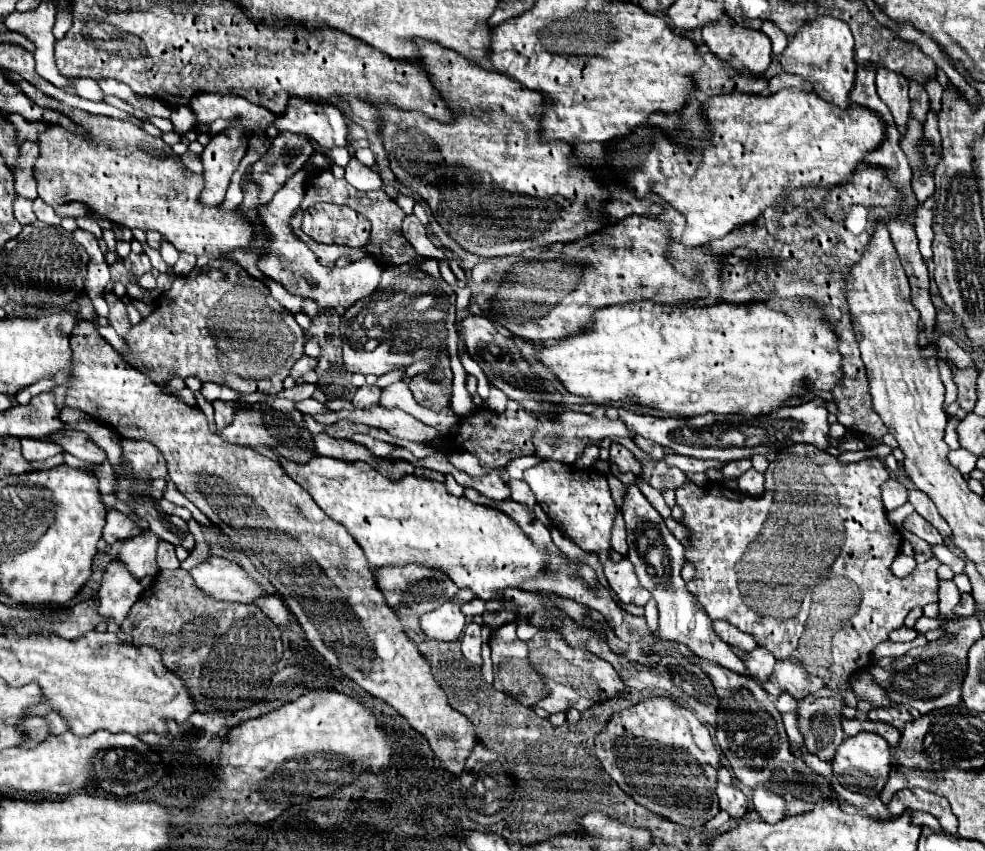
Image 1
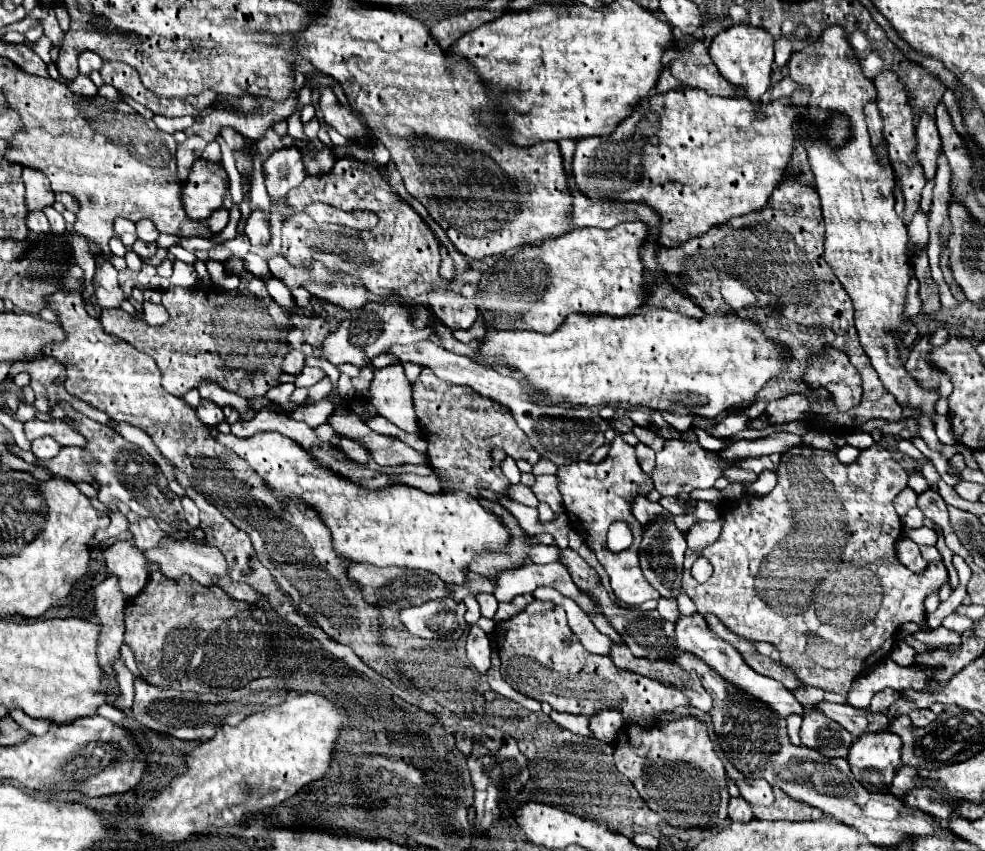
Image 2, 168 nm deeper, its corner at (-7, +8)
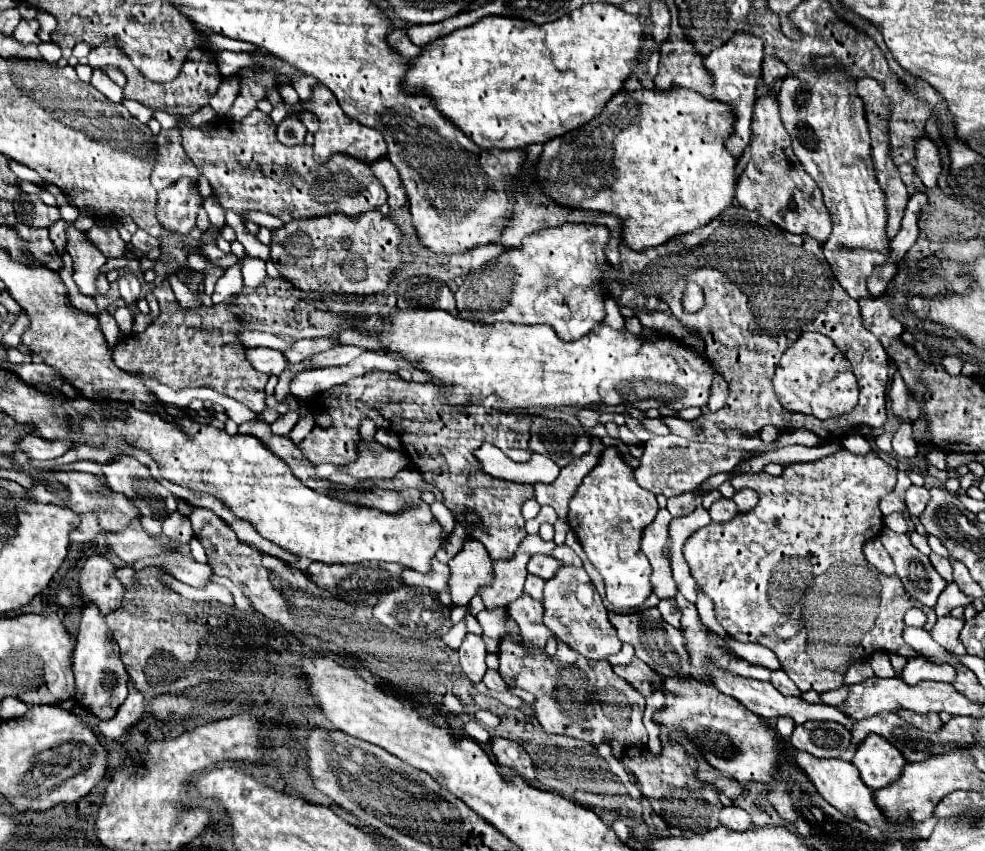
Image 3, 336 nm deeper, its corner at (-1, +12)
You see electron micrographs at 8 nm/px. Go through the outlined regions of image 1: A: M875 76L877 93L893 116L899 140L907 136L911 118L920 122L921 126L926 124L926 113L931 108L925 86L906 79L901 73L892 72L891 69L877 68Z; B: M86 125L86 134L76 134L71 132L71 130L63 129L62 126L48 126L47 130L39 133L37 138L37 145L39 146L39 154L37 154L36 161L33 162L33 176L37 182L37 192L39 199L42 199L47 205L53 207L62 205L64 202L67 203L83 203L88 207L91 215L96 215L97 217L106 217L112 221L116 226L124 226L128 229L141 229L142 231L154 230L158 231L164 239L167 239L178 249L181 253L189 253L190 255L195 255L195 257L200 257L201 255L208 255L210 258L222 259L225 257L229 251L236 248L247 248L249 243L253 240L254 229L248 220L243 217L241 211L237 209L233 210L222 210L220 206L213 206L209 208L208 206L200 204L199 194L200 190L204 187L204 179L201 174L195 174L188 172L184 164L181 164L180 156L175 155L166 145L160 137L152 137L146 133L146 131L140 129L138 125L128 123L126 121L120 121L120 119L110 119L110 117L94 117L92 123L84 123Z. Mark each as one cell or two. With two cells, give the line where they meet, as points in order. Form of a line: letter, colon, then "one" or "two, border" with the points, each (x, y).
A: two, border (909, 80), (908, 97), (910, 104), (909, 115), (911, 117)
B: one

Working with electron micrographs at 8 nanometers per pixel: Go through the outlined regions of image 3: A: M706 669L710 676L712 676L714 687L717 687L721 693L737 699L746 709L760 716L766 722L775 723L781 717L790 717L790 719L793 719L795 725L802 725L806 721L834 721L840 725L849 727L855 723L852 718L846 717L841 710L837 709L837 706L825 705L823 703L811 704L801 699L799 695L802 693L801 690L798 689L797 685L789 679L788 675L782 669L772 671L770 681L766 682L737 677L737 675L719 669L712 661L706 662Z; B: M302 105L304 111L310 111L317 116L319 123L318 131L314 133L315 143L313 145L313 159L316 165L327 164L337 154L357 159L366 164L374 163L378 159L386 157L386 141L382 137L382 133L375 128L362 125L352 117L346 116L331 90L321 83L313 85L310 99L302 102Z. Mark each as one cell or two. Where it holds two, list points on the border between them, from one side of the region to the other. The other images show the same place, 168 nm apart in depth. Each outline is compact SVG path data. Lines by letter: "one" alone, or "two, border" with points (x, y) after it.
A: two, border (770, 681), (781, 693), (798, 695)
B: one

